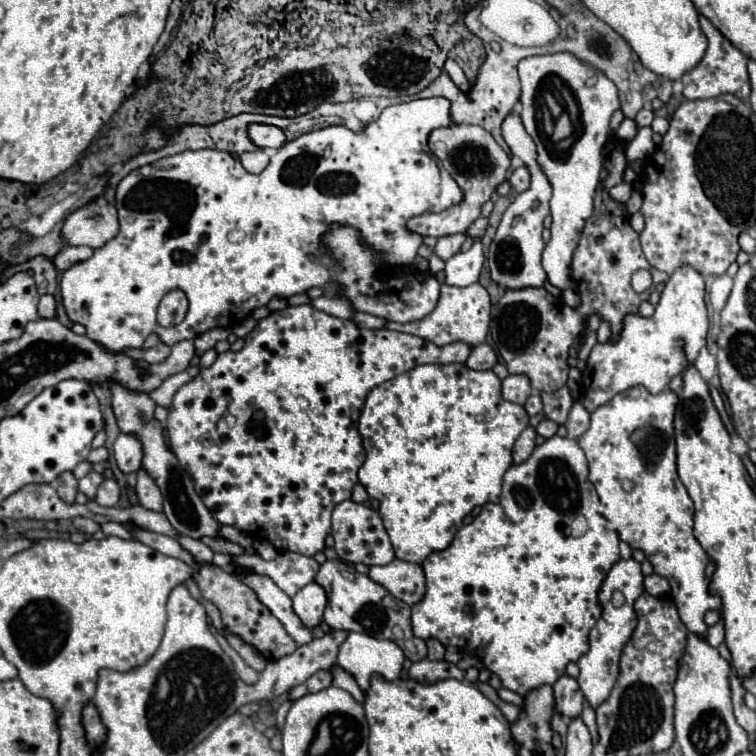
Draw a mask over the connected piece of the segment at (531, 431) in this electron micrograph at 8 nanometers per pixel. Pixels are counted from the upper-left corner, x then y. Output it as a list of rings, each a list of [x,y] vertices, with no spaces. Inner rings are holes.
[[[526,427],[522,433],[520,433],[520,437],[516,439],[516,443],[514,443],[514,449],[512,449],[512,455],[514,455],[514,463],[518,465],[518,463],[524,463],[530,455],[532,455],[532,451],[534,451],[534,439],[536,439],[536,429],[534,427]]]

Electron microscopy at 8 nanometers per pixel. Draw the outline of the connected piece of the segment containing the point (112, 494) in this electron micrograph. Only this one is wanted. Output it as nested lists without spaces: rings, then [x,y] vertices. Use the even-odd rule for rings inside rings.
[[[106,479],[106,481],[100,485],[94,501],[96,501],[98,505],[102,505],[102,507],[114,507],[114,505],[120,501],[120,487],[118,487],[118,483],[112,481],[112,479]]]

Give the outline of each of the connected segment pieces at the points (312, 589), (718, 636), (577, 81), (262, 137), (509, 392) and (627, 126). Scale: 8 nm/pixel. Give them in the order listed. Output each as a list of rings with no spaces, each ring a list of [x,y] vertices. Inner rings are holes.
[[[308,583],[292,597],[292,609],[306,629],[314,629],[324,621],[322,619],[324,607],[326,607],[326,593],[316,583]]]
[[[720,615],[720,621],[714,627],[708,627],[706,637],[704,637],[712,647],[718,647],[724,641],[724,619]]]
[[[572,53],[526,57],[518,63],[518,73],[522,81],[520,117],[538,147],[540,167],[554,189],[550,199],[552,239],[542,253],[542,265],[554,287],[568,289],[572,285],[572,253],[586,219],[592,215],[592,197],[600,183],[602,147],[610,131],[610,117],[620,107],[618,89],[602,71],[598,79],[598,69]],[[562,117],[568,117],[568,121]]]
[[[250,123],[248,137],[260,149],[280,149],[286,143],[284,129],[276,125],[264,125],[264,123]]]
[[[508,375],[508,377],[502,381],[502,397],[504,397],[506,401],[524,405],[524,401],[528,399],[528,395],[530,395],[528,377],[524,377],[524,375]]]
[[[626,117],[626,119],[622,121],[622,125],[618,127],[618,131],[616,131],[616,137],[618,137],[620,141],[632,141],[636,133],[638,133],[638,125],[636,125],[636,121]]]

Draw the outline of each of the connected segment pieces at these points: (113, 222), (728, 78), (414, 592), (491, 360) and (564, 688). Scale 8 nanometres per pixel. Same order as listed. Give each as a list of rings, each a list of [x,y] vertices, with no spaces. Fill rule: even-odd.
[[[98,201],[74,211],[62,227],[64,241],[68,241],[68,245],[88,245],[92,249],[98,249],[116,237],[118,231],[120,223],[116,209],[112,205],[98,207]]]
[[[700,15],[700,31],[706,35],[708,39],[708,49],[702,57],[702,61],[688,73],[682,75],[684,81],[684,97],[686,99],[710,99],[710,97],[718,97],[722,93],[732,93],[740,99],[746,99],[750,93],[750,81],[748,81],[748,71],[746,71],[746,63],[748,57],[734,47],[706,17]]]
[[[392,559],[386,565],[372,565],[368,575],[406,605],[414,605],[424,597],[424,571],[416,563]]]
[[[488,343],[484,345],[478,345],[476,349],[472,349],[468,361],[466,361],[466,367],[474,369],[474,371],[486,371],[486,369],[492,369],[496,365],[498,357],[496,353],[492,351],[492,347]]]
[[[560,677],[554,685],[554,699],[556,699],[556,713],[564,717],[578,717],[584,707],[584,695],[572,677]]]

